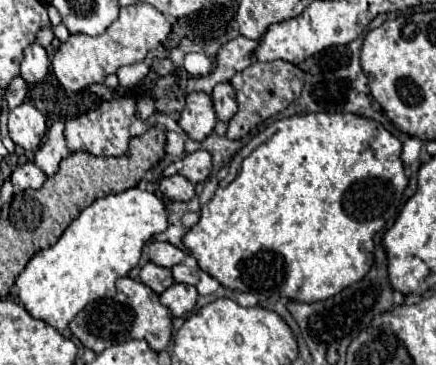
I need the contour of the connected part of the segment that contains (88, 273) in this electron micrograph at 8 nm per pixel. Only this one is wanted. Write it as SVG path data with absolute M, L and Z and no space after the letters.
M133 187L97 199L81 211L53 247L39 251L27 263L25 271L17 277L19 299L31 317L47 321L57 331L67 333L67 325L87 303L113 297L115 281L139 263L143 245L165 229L165 201L151 191Z

